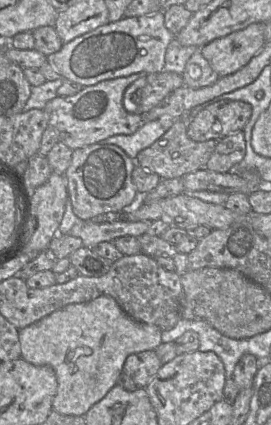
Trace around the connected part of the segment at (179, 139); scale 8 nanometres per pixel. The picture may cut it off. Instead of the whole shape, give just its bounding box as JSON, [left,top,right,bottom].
[136,119,217,179]

